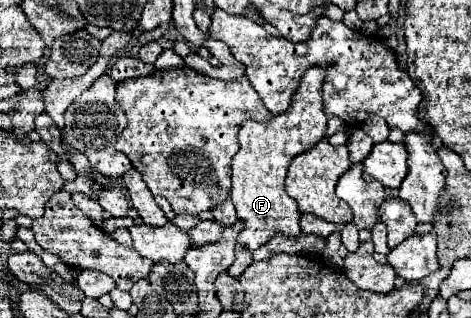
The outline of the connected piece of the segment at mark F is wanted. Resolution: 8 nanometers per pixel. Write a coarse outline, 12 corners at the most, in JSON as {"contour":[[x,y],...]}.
{"contour":[[310,67],[284,115],[246,121],[230,199],[244,229],[240,277],[274,235],[300,235],[290,161],[326,133],[324,71]]}

